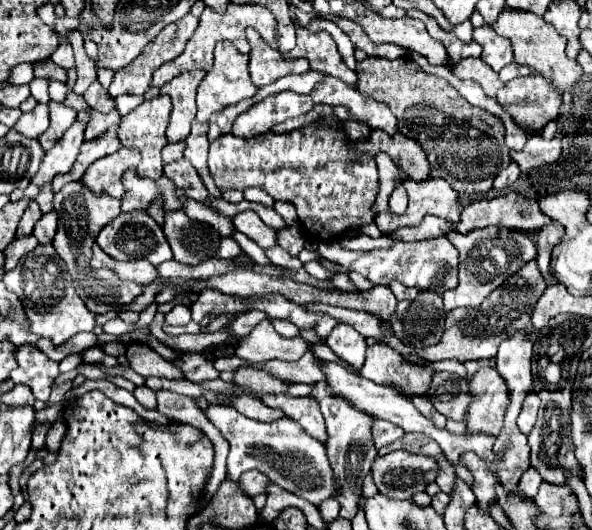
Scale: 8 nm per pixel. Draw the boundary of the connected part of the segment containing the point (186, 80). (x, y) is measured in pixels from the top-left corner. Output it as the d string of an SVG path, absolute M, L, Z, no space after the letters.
M204 70L184 72L160 88L162 94L172 98L172 116L166 130L168 142L180 142L188 136L190 124L196 116L196 88L204 74Z

